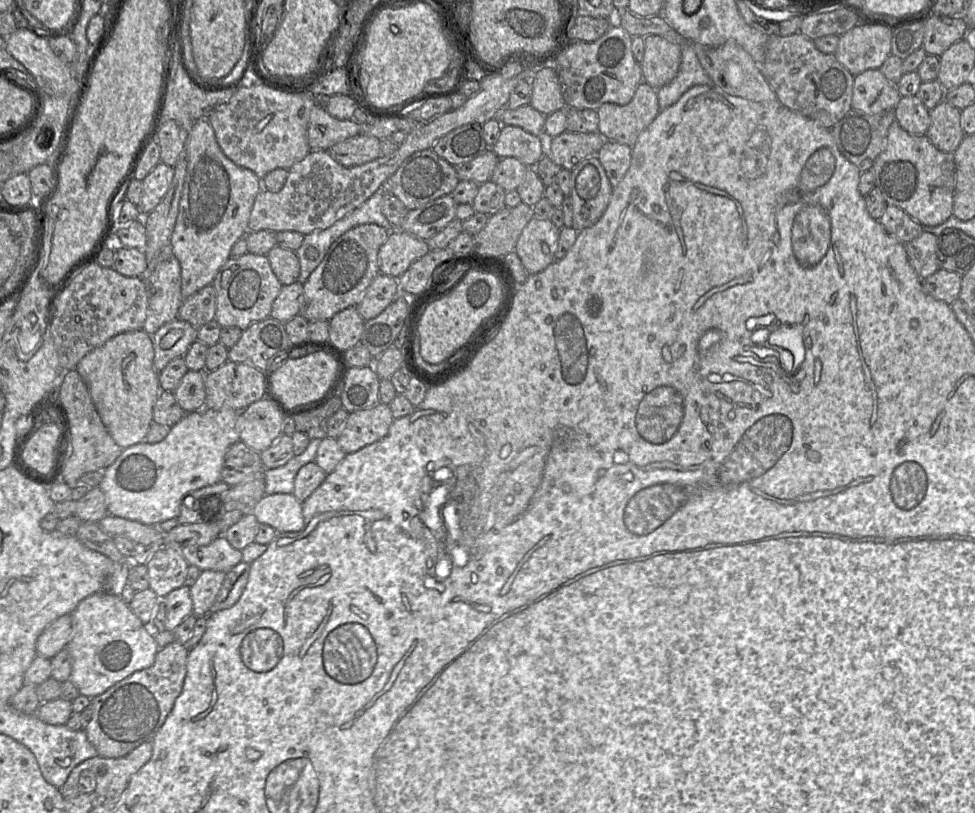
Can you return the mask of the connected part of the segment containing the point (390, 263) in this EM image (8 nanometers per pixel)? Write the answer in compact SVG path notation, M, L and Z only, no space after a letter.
M394 229L378 252L380 273L400 278L416 260L429 251L427 241Z

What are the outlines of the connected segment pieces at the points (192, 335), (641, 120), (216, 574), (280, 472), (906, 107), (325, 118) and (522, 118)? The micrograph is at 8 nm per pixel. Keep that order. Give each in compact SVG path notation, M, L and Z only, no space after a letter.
M179 318L161 326L151 337L154 349L153 366L160 372L173 359L183 357L197 341L198 329Z
M642 81L628 104L604 103L597 109L599 119L598 132L606 140L633 146L640 133L655 119L660 111L657 90Z
M204 570L190 587L193 615L207 617L221 589L227 572Z
M310 439L309 445L301 455L295 455L286 464L264 470L265 494L291 494L294 491L294 479L299 469L313 462L322 439Z
M917 96L901 97L894 108L894 117L911 135L925 135L930 124L930 110Z
M322 102L313 106L308 124L308 144L311 151L327 151L330 147L349 137L368 133L369 123L339 120L331 116Z
M530 104L510 109L505 107L496 117L502 125L513 125L521 127L527 132L537 135L545 142L553 137L545 133L546 116L534 109Z

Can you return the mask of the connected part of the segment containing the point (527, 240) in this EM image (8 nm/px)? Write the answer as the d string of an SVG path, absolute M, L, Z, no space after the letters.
M533 217L518 238L515 252L529 275L539 273L556 258L560 229L551 220Z

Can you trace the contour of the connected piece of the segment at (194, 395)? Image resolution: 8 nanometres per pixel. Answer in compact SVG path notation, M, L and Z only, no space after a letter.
M188 370L173 394L186 413L201 410L205 406L204 372Z

